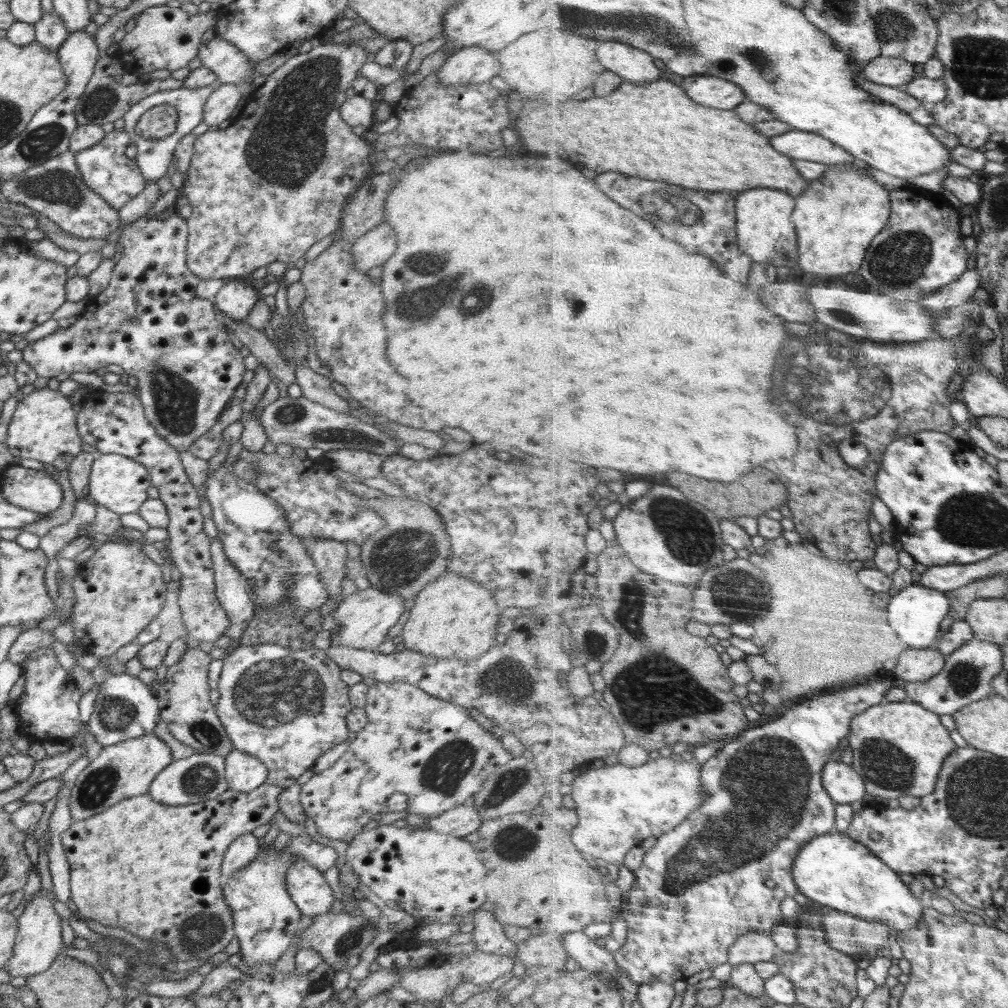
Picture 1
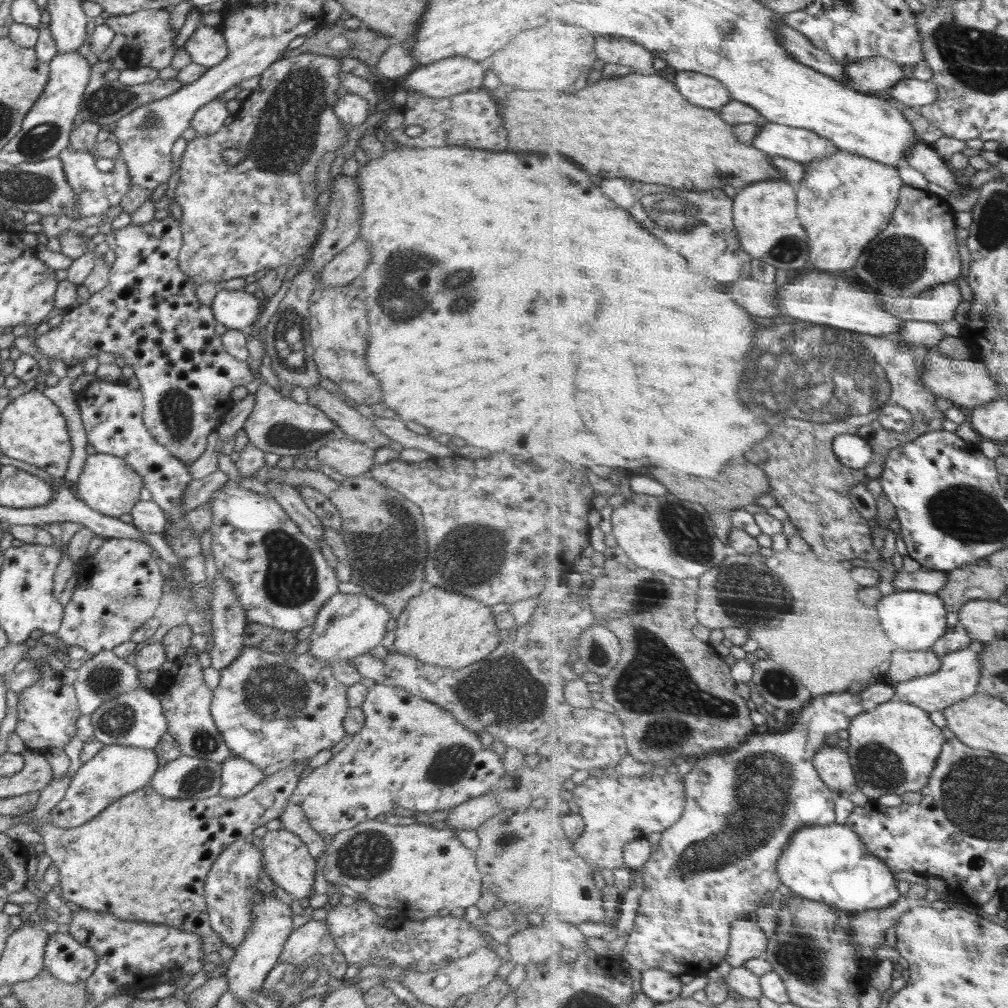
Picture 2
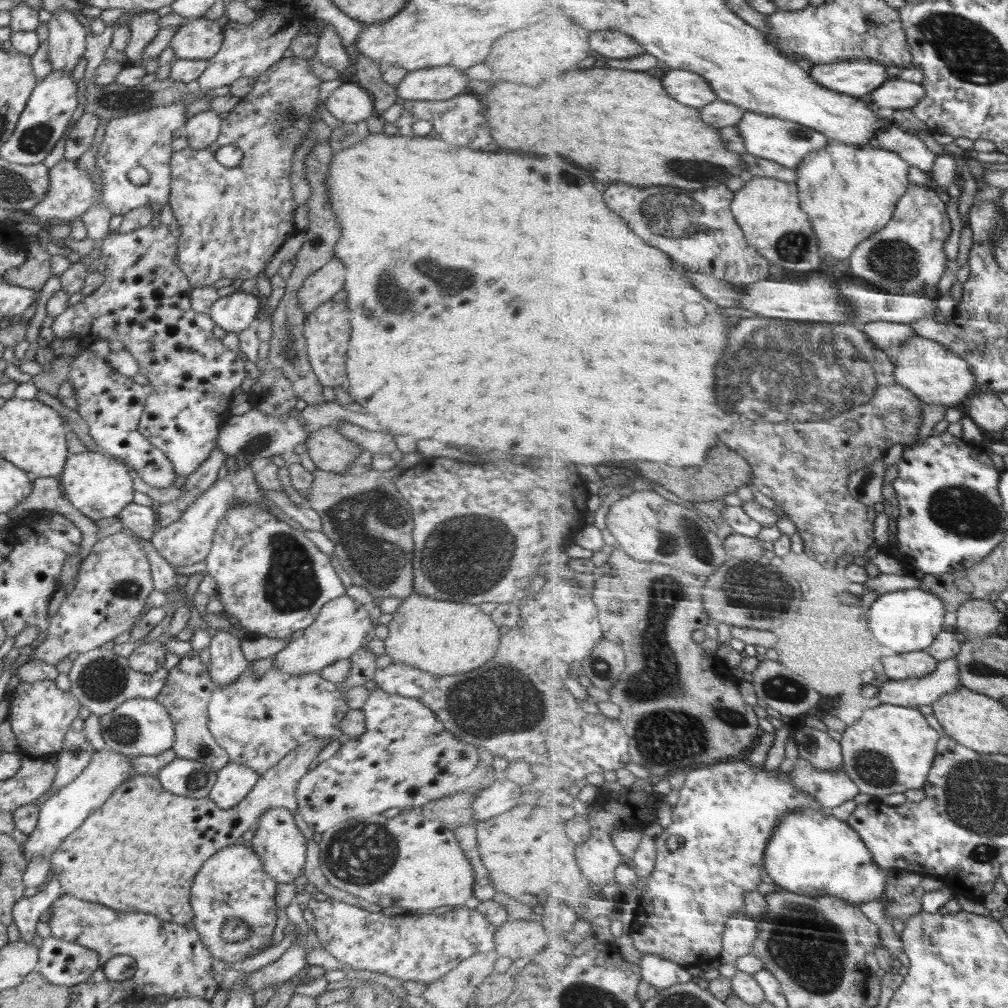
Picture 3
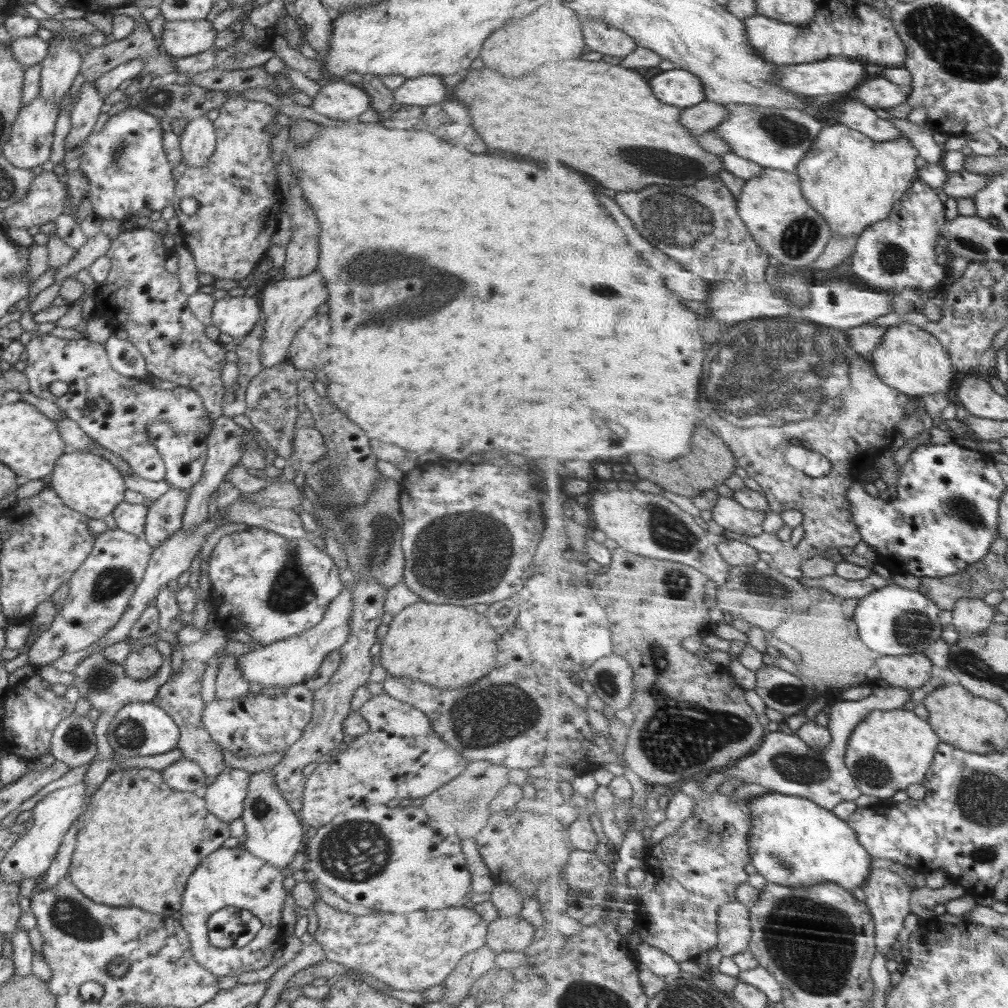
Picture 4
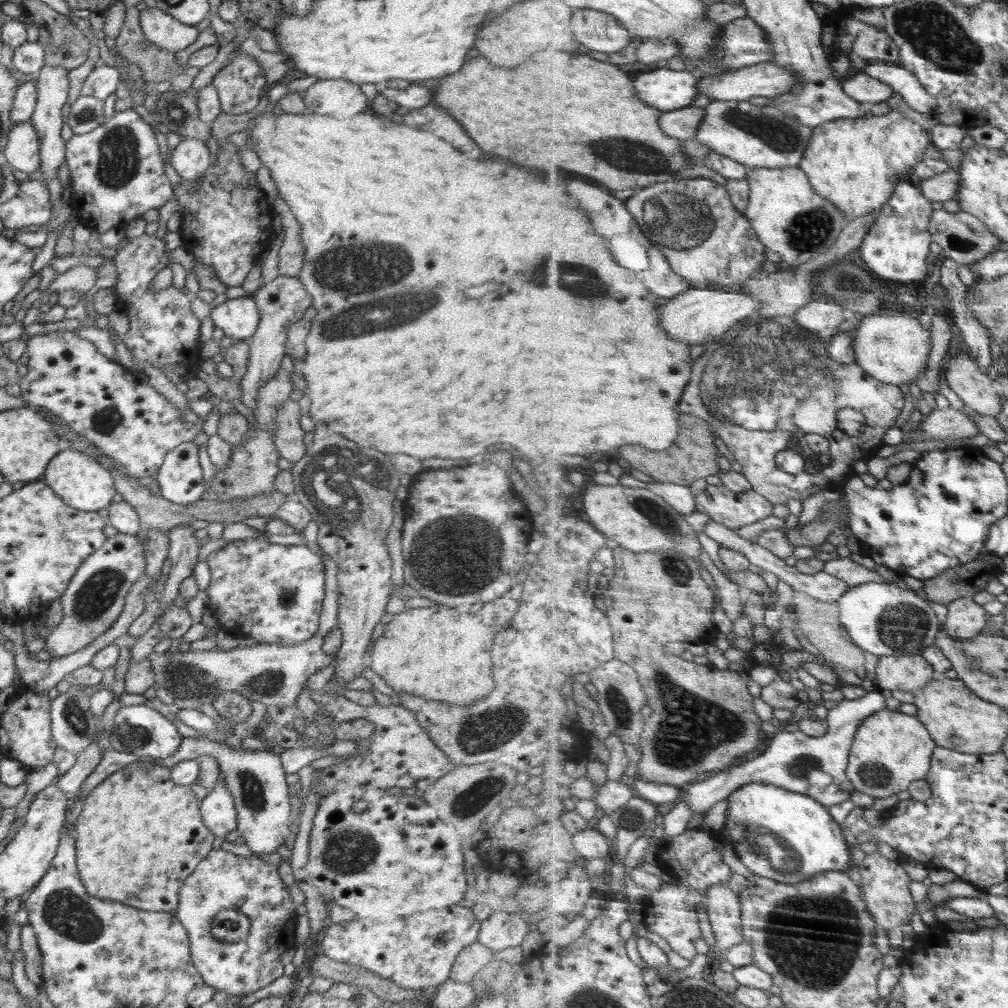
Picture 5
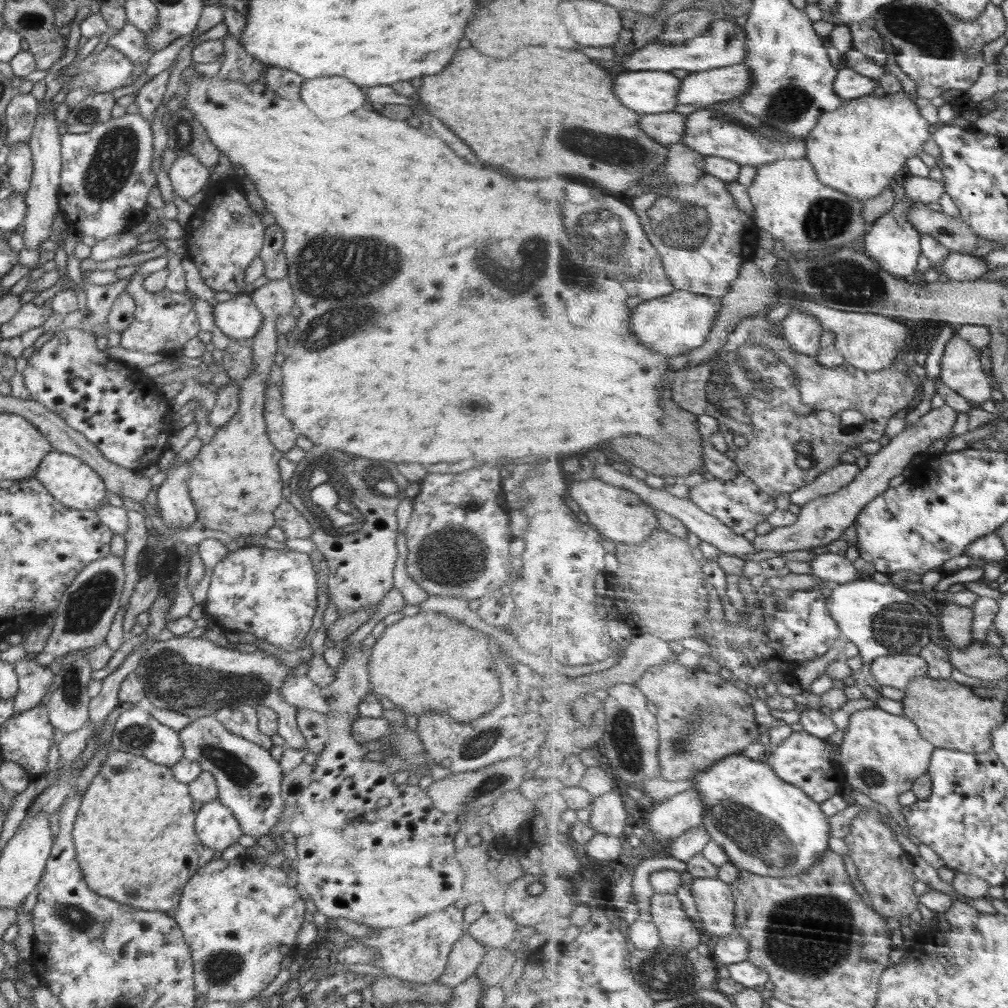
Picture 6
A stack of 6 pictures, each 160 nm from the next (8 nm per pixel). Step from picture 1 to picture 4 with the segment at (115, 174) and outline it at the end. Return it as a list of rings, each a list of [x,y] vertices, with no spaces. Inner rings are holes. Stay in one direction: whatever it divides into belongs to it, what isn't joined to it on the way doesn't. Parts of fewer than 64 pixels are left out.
[[[42,171],[31,182],[24,200],[7,206],[3,210],[4,226],[11,233],[32,226],[41,226],[55,220],[65,210],[65,177],[52,171]]]

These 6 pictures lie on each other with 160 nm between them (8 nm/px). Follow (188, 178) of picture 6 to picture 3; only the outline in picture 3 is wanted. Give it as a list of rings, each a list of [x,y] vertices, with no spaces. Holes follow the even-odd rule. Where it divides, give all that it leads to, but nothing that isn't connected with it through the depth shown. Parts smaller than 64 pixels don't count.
[[[211,109],[192,116],[182,127],[187,146],[195,150],[209,147],[220,136],[222,121],[219,113]]]

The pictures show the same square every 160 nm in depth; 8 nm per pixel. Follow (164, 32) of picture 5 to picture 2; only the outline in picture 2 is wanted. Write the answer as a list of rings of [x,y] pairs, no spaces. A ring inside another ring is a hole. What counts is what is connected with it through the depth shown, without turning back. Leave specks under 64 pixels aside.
[[[198,24],[182,48],[190,55],[192,62],[211,69],[228,55],[224,35],[215,27]]]

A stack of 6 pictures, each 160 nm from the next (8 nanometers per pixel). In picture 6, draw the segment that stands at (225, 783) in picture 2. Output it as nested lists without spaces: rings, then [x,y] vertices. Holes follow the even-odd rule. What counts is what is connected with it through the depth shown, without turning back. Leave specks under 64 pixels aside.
[[[216,798],[198,810],[195,830],[200,843],[217,854],[238,843],[243,836],[233,813]]]

